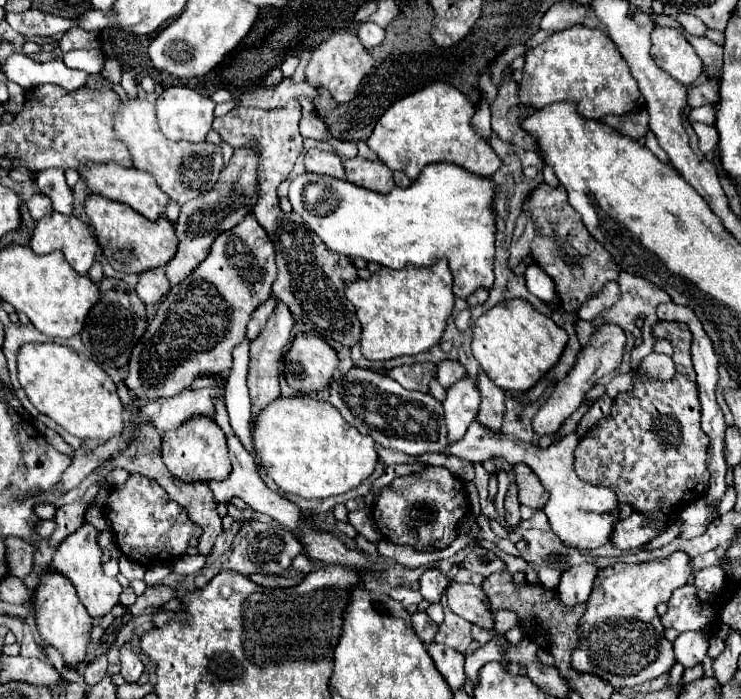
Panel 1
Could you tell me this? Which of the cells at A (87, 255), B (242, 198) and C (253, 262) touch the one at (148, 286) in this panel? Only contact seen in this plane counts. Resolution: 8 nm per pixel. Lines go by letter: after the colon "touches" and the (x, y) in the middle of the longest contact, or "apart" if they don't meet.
A: apart
B: touches (167, 278)
C: touches (162, 298)

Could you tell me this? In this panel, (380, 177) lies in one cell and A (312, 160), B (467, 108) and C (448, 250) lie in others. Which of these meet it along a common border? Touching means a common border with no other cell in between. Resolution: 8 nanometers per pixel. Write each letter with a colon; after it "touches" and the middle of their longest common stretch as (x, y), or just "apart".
A: touches (344, 170)
B: touches (386, 165)
C: touches (368, 188)

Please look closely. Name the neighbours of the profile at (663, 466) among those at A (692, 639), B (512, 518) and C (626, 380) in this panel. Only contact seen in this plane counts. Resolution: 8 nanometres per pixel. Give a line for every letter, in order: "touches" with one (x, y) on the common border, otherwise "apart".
A: apart
B: apart
C: touches (628, 389)

